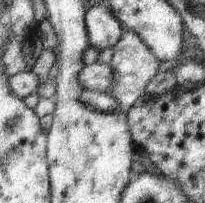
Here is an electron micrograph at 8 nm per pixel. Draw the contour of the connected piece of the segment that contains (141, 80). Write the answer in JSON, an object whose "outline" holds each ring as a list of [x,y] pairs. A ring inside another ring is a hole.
{"outline":[[[123,30],[113,50],[109,64],[114,72],[114,86],[108,93],[122,106],[122,113],[128,113],[145,95],[146,84],[157,76],[159,60],[132,30]]]}

